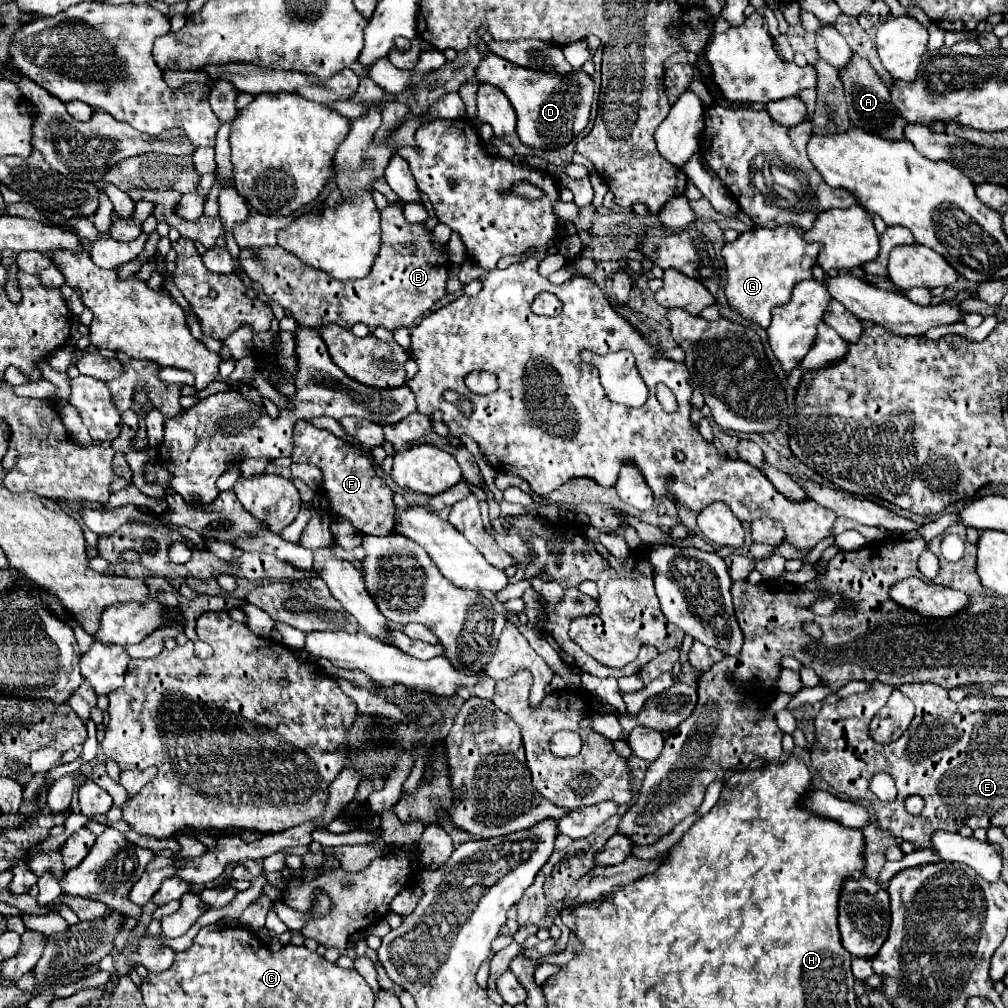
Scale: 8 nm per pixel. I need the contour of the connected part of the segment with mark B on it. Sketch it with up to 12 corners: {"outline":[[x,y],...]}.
{"outline":[[382,210],[364,280],[340,284],[280,246],[240,264],[300,326],[414,326],[448,296],[448,246]]}

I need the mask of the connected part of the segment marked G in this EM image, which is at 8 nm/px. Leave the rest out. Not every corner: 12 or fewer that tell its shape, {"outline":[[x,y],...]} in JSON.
{"outline":[[792,226],[722,248],[728,306],[768,328],[820,244]]}

